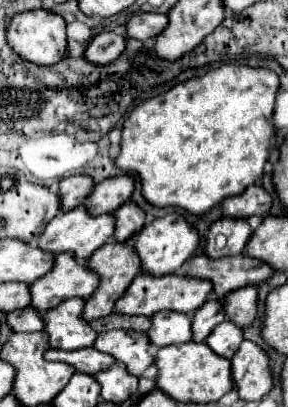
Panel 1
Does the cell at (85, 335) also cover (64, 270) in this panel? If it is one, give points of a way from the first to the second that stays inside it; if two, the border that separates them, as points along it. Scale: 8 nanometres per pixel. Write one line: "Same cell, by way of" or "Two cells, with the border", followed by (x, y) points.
Two cells, with the border (43, 314), (45, 314), (45, 311), (54, 309), (56, 306), (63, 304), (63, 301), (73, 297), (80, 297), (86, 300)

